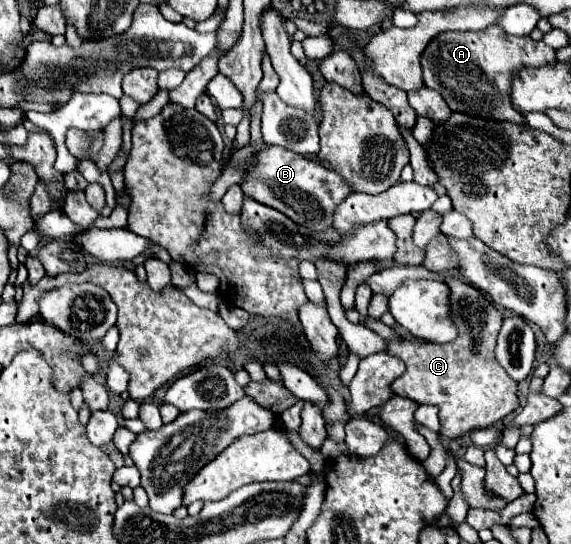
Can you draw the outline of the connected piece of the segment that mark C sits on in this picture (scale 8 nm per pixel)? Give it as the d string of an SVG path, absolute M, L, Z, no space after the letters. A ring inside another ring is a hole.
M445 277L445 283L451 291L451 321L457 325L457 339L439 345L397 335L387 339L387 353L405 363L405 373L391 383L391 391L415 403L439 407L443 435L457 439L473 429L485 429L505 419L519 407L519 399L517 383L495 359L495 341L503 323L501 311L473 285L457 277Z

